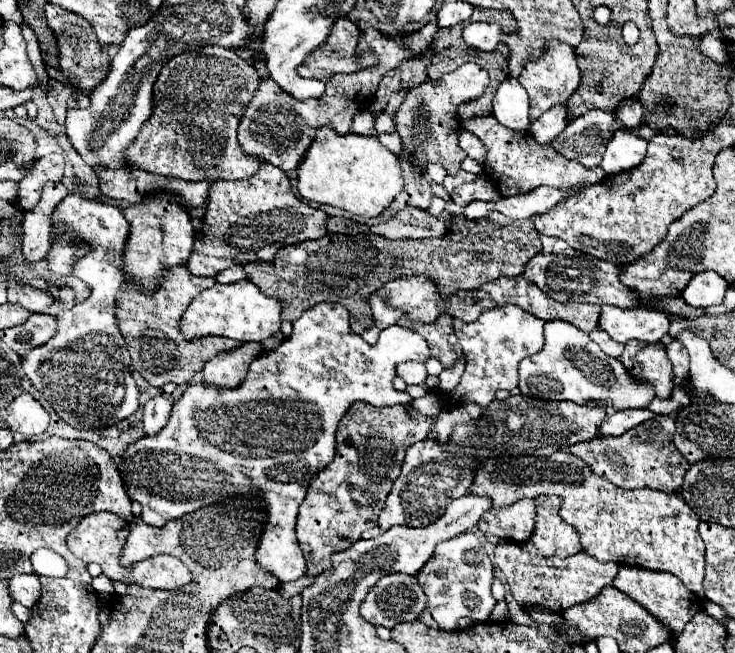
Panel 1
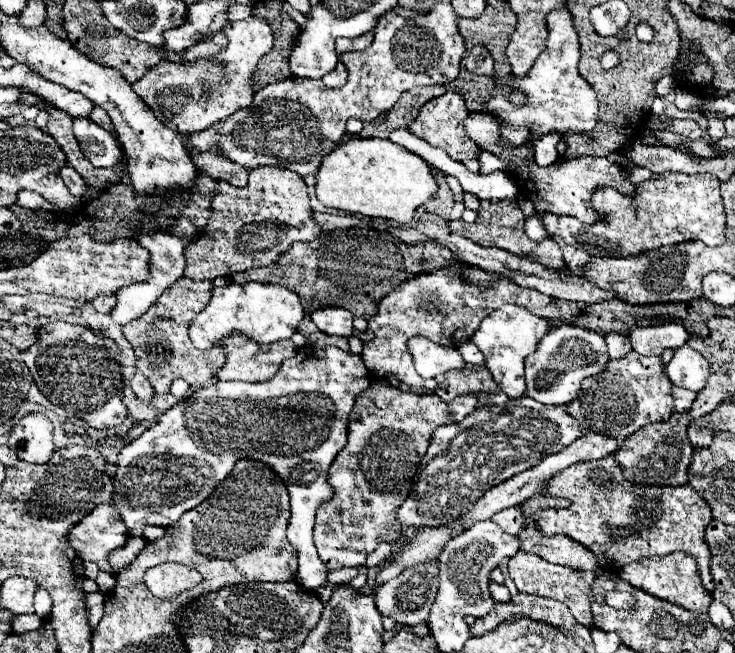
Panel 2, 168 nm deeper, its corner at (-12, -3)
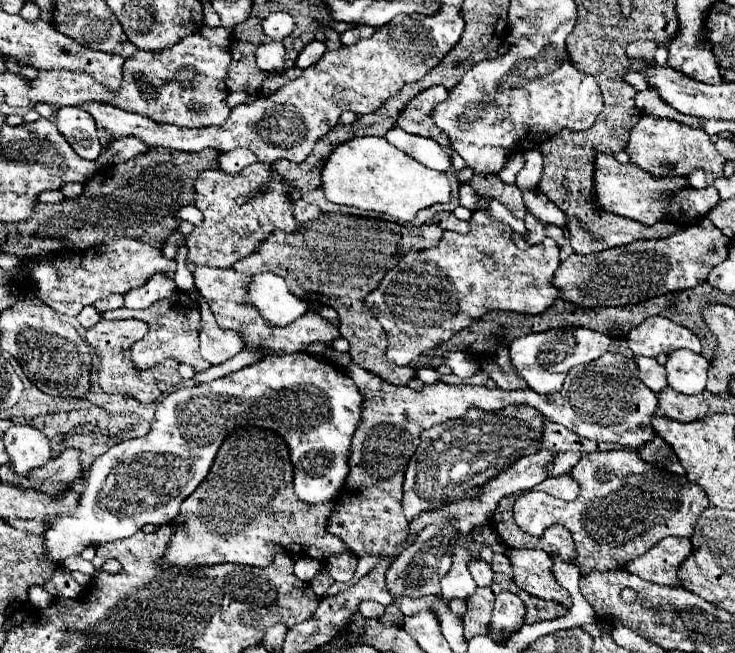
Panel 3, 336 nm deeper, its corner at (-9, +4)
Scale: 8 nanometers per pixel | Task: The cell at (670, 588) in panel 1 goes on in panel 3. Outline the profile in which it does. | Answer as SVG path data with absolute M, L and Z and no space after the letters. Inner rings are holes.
M665 537L665 541L659 541L653 545L647 553L641 557L629 561L625 569L645 581L657 583L657 585L669 585L669 587L683 587L681 579L677 577L679 567L683 561L691 555L693 547L691 541L685 537Z

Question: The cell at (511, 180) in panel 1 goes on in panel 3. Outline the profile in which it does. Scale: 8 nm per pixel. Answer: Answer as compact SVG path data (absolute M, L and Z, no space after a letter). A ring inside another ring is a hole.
M597 153L593 173L593 201L597 209L603 209L605 213L653 225L661 221L667 213L667 203L659 199L659 193L671 193L681 187L689 187L689 183L683 177L653 177L651 173L639 169L633 163L619 163L609 153Z

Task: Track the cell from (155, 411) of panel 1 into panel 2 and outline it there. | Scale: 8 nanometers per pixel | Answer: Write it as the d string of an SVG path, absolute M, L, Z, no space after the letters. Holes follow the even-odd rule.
M136 370L134 376L130 378L130 386L134 390L134 394L140 398L140 400L150 400L154 396L154 390L150 386L150 382Z

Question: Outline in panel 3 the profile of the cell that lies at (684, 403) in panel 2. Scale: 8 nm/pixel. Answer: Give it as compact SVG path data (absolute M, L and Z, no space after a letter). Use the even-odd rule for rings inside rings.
M637 355L635 357L637 361L637 367L639 367L639 375L641 375L641 381L653 389L655 393L661 393L665 389L669 389L669 383L667 383L667 373L665 373L665 367L657 363L657 359L647 359L647 357L641 357Z

